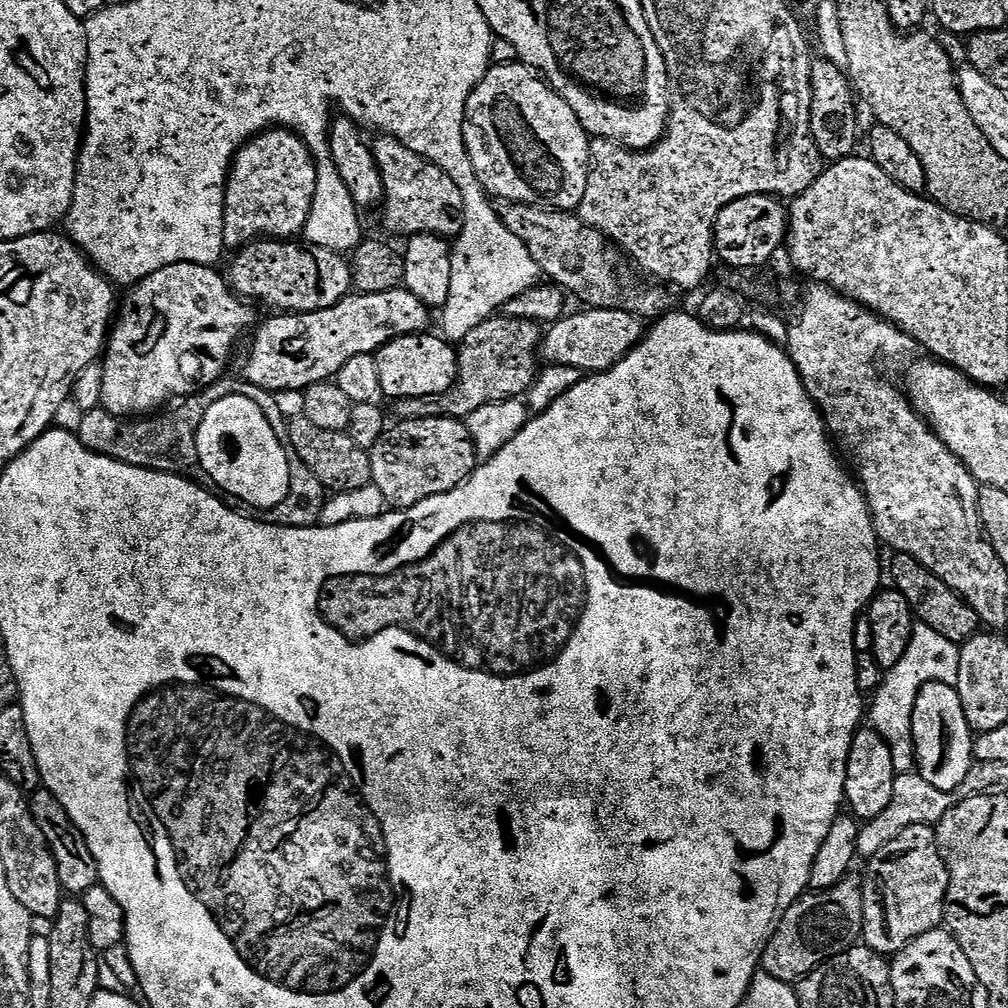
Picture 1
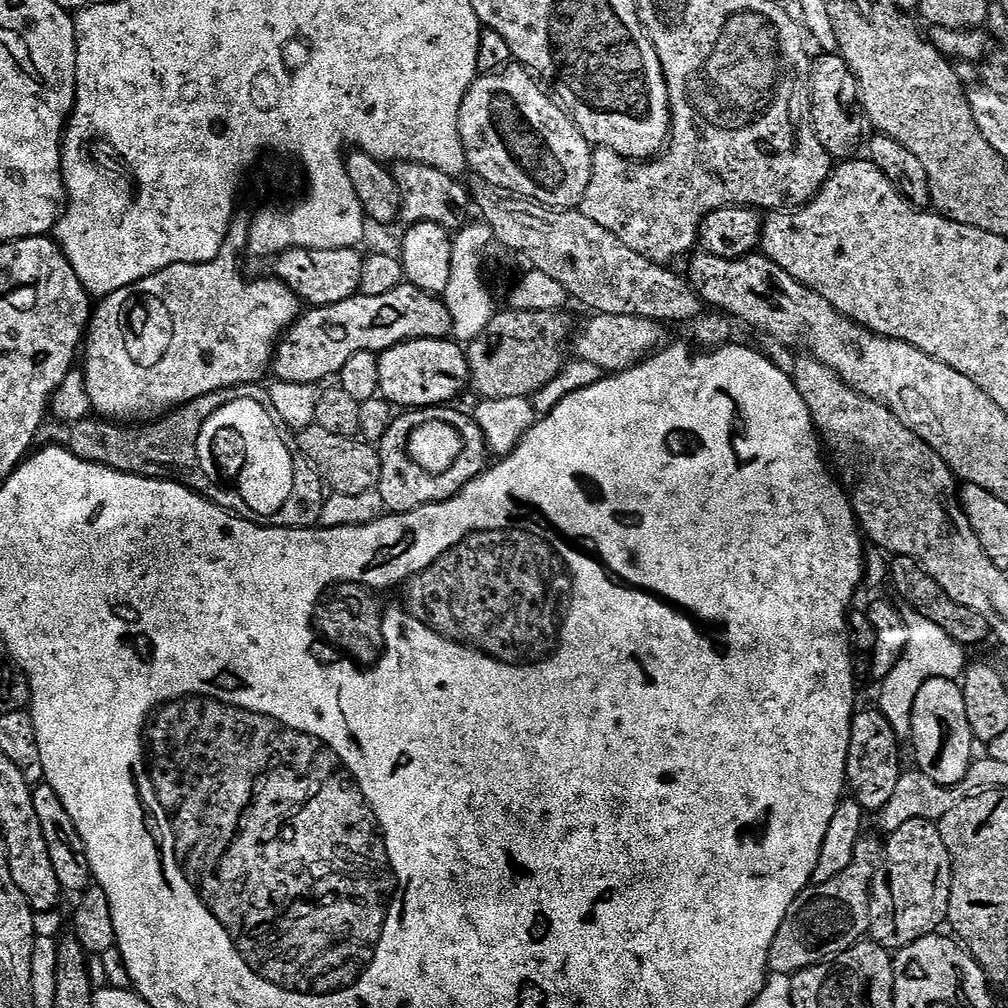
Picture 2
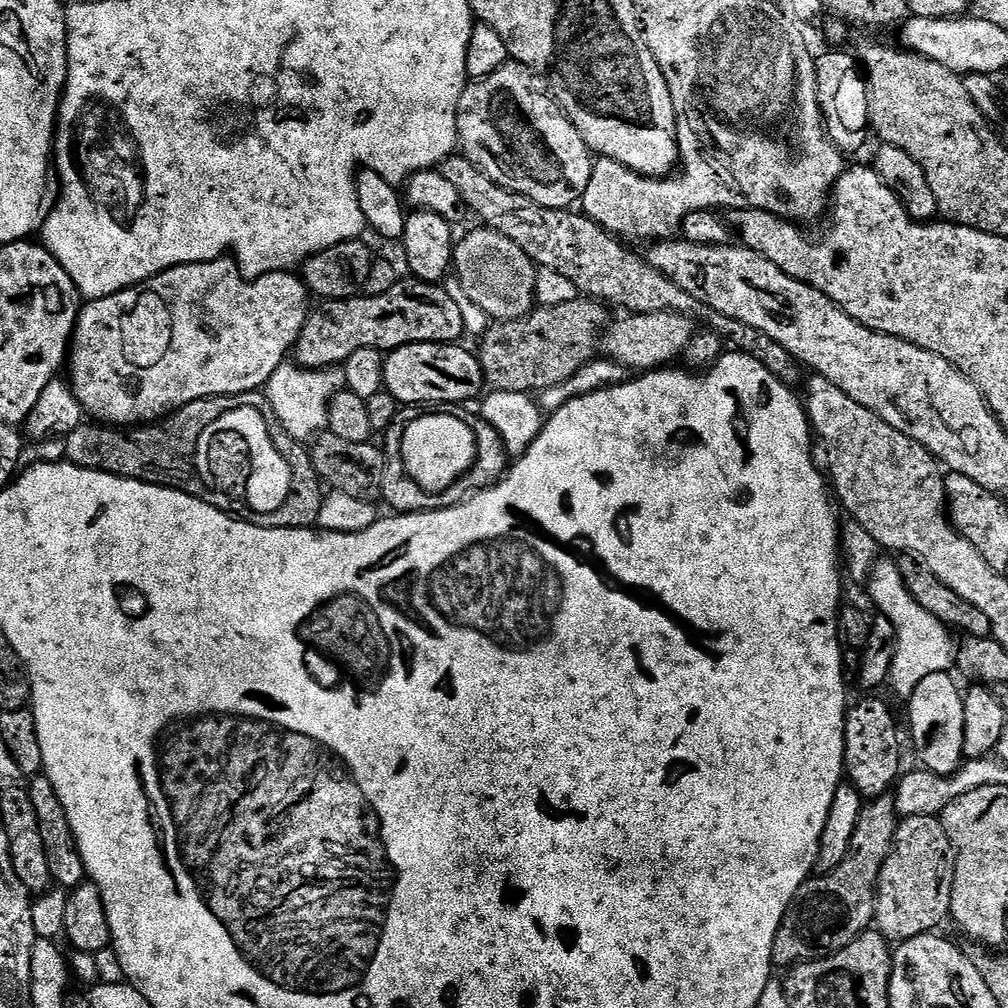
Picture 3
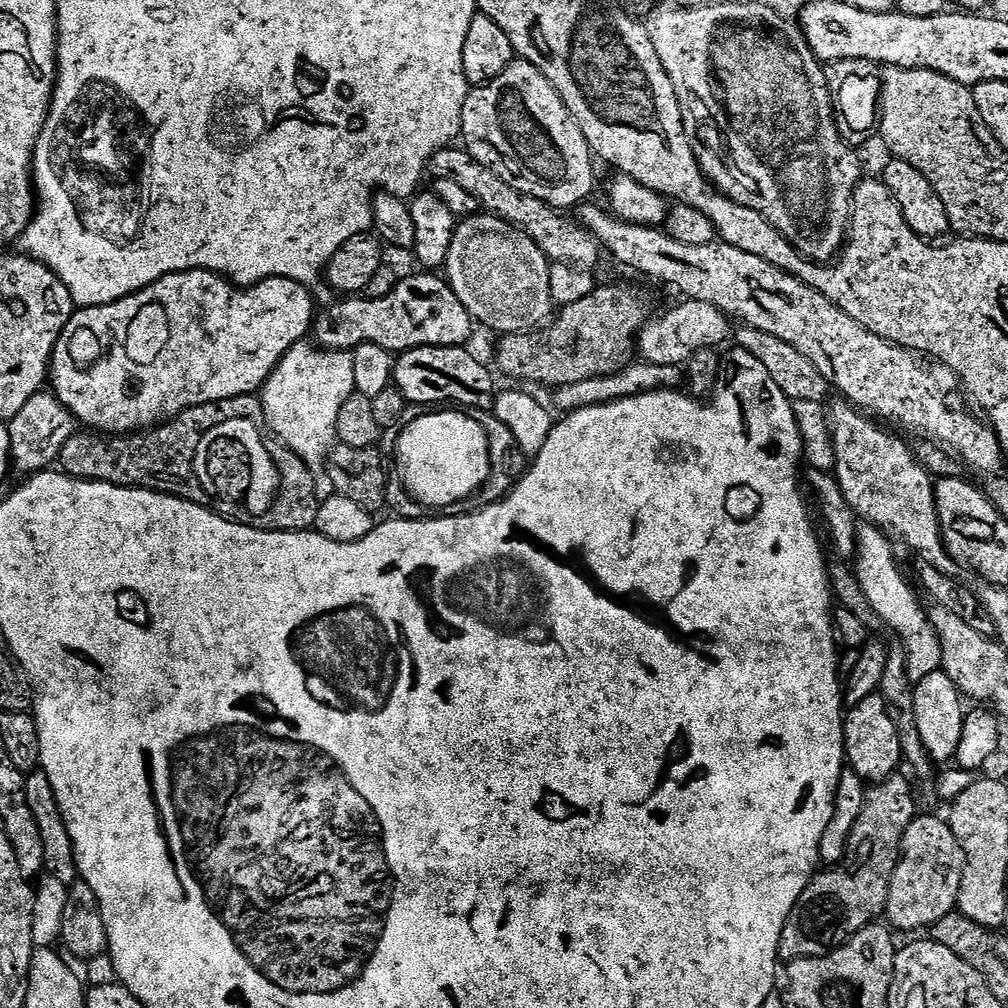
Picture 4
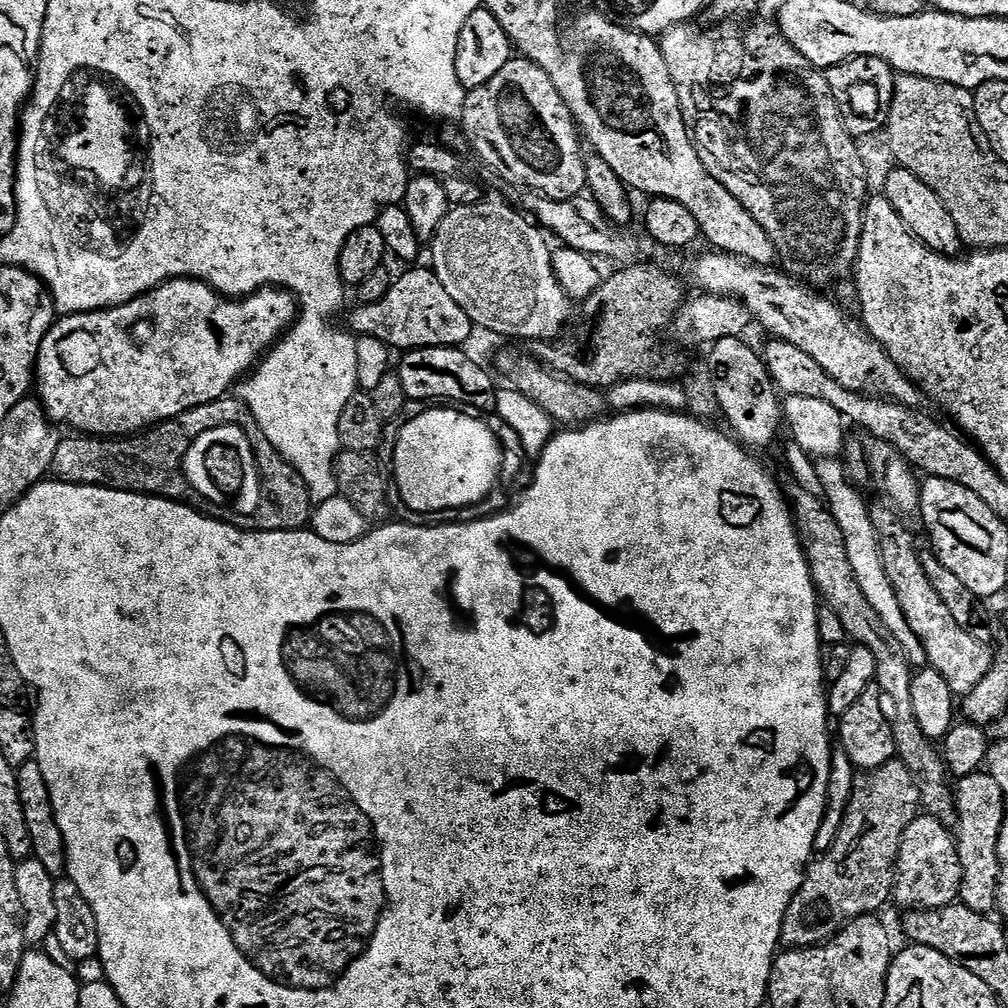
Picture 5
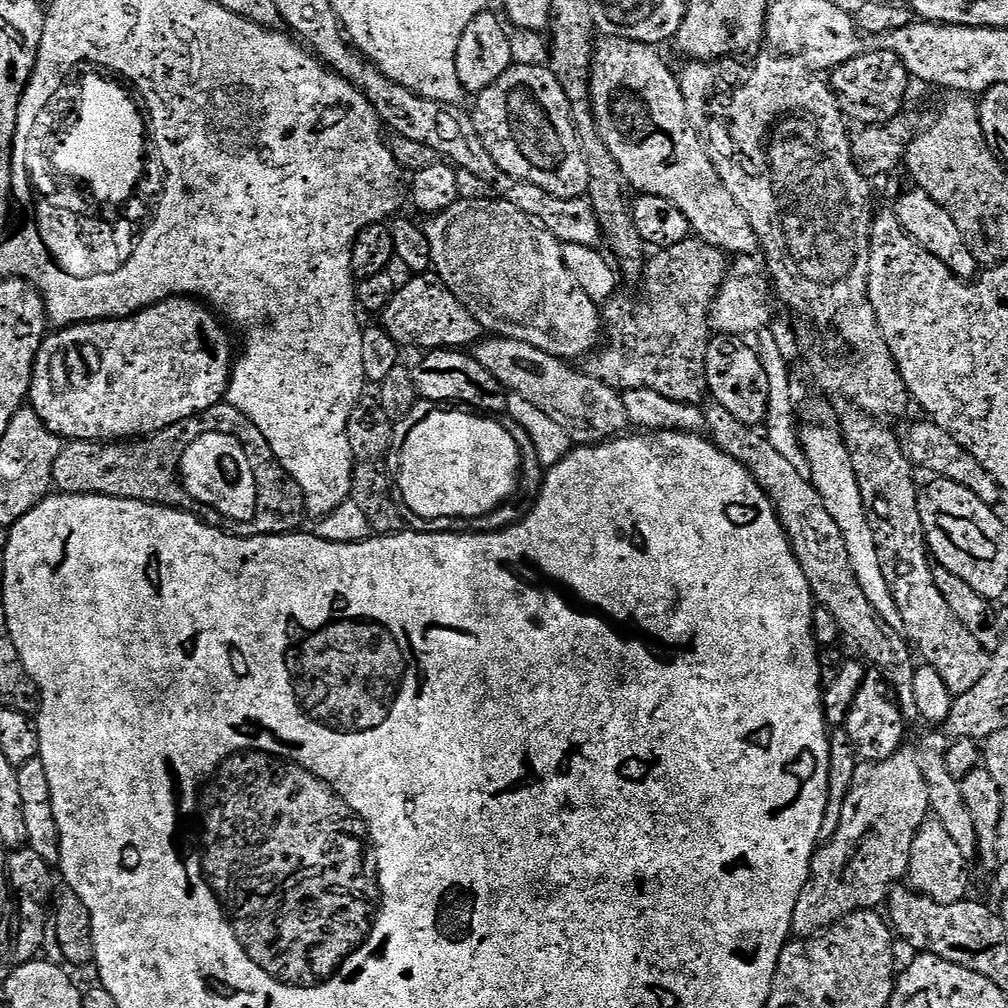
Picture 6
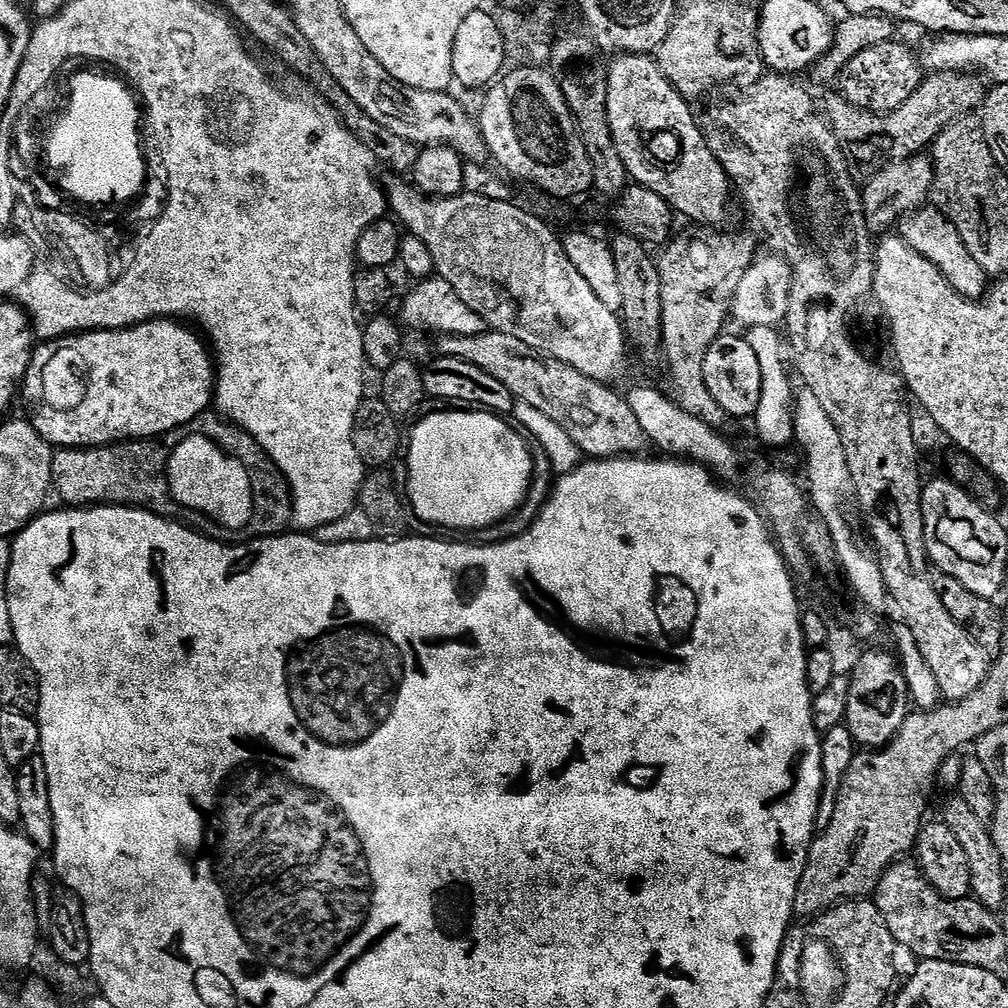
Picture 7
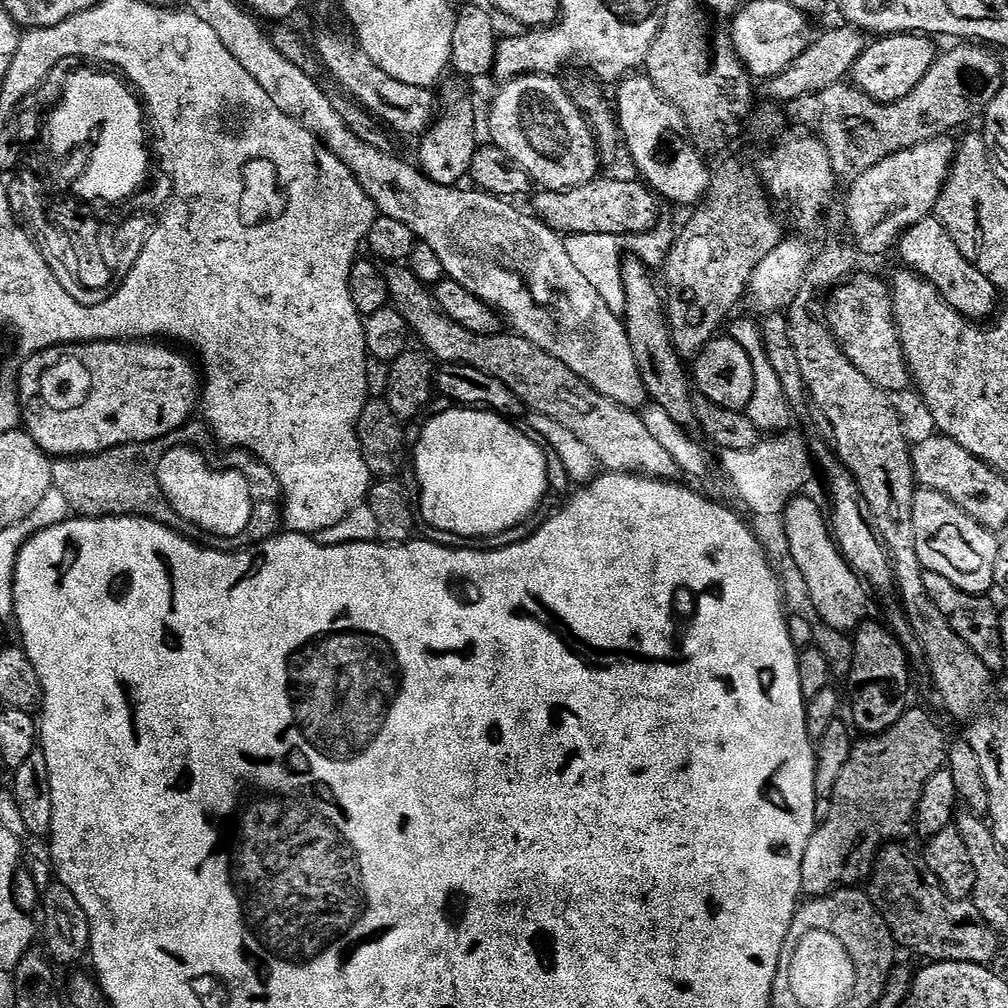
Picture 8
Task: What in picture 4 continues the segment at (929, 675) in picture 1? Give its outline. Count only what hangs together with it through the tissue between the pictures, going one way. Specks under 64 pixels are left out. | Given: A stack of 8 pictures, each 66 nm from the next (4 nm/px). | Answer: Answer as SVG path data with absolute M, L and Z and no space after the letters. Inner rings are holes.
M861 523L856 529L854 571L862 586L862 594L866 594L866 602L870 602L873 612L878 614L878 618L882 618L884 628L896 631L896 636L900 639L897 640L899 647L904 649L906 674L909 681L917 682L928 674L941 671L940 639L928 620L927 611L923 607L920 609L915 592L904 578L891 543L893 541L880 529L872 524Z

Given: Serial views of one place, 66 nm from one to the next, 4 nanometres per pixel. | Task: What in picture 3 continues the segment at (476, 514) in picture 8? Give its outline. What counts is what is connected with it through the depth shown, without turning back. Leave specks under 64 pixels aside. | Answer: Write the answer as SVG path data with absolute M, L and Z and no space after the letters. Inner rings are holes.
M428 414L405 425L400 451L408 476L425 493L441 492L454 485L472 468L476 460L476 436L463 417Z

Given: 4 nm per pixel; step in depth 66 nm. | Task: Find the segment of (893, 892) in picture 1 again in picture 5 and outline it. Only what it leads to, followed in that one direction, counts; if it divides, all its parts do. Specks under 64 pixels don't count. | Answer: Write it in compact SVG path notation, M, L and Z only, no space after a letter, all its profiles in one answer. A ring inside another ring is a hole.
M927 814L916 816L914 822L906 826L896 859L895 903L900 903L904 910L945 908L948 904L957 903L963 877L958 841L949 825Z

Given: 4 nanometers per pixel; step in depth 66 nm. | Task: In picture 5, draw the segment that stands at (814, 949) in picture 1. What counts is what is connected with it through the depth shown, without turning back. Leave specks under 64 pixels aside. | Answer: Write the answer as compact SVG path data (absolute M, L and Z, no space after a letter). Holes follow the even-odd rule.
M894 758L881 768L861 771L854 782L854 790L844 815L842 830L831 852L823 853L808 865L802 886L786 910L780 931L781 945L788 948L818 947L839 936L851 920L857 920L859 916L879 913L879 908L887 900L891 901L894 896L896 859L900 854L906 826L910 826L910 822L914 822L914 818L921 815L921 812L918 786L914 786L914 778L901 760Z

